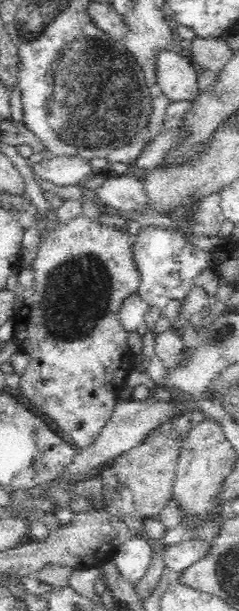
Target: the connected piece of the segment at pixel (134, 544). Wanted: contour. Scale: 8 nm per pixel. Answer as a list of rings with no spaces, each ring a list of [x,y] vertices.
[[[144,536],[127,538],[117,550],[114,563],[118,570],[135,585],[144,578],[152,558],[152,547]]]

